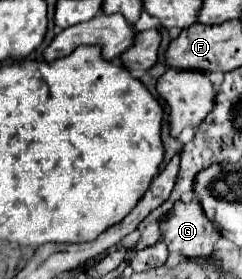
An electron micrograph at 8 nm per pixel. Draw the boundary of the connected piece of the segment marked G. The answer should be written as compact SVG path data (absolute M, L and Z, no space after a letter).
M177 201L171 215L161 221L161 241L169 253L181 253L187 259L211 255L219 237L219 231L207 221L199 203Z

